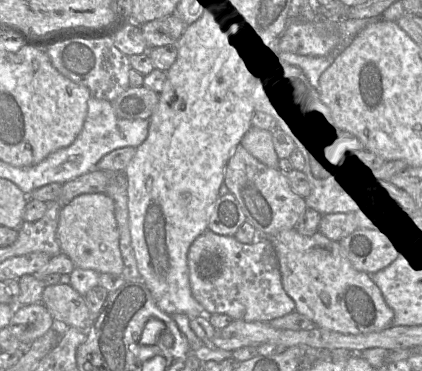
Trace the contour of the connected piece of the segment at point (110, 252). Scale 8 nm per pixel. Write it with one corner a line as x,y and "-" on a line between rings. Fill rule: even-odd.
82,194
63,206
59,215
57,240
62,253
73,261
75,267
91,269
99,274
122,275
124,263
119,246
115,204
107,194

